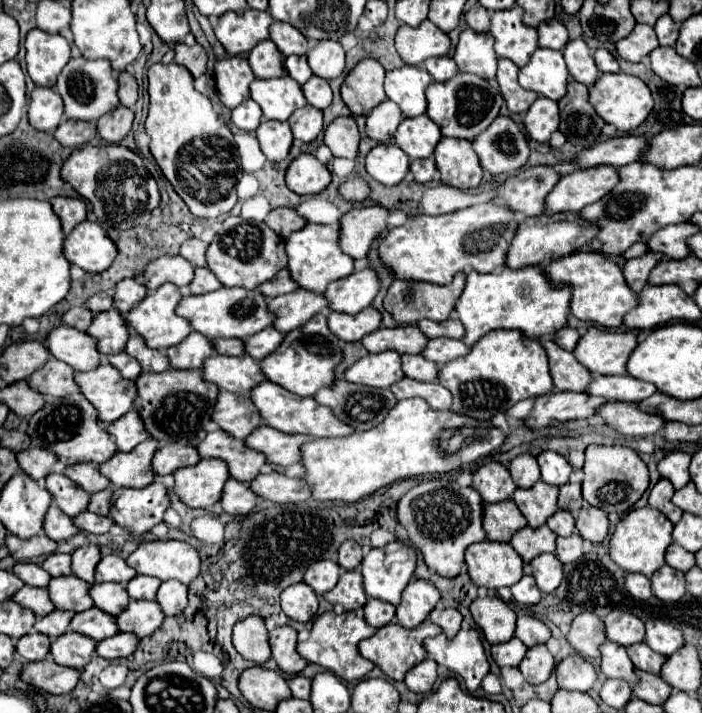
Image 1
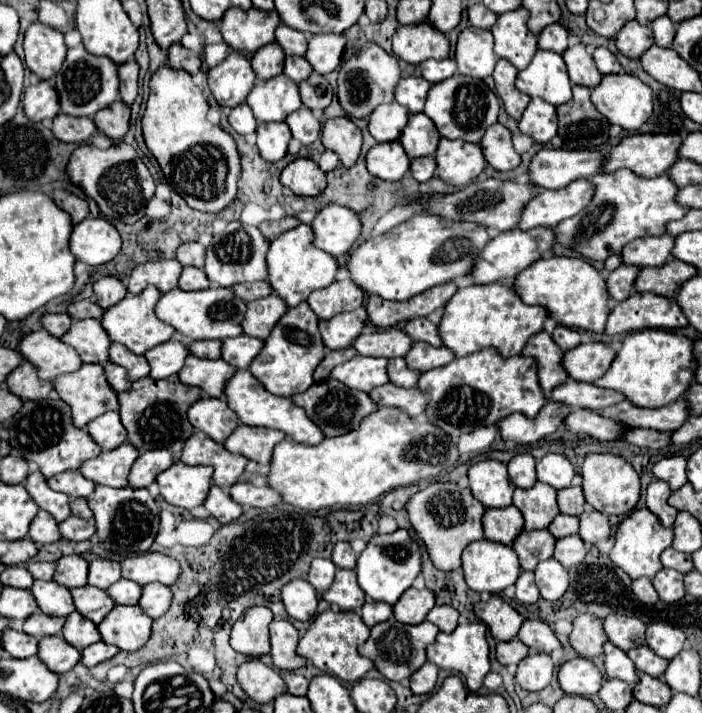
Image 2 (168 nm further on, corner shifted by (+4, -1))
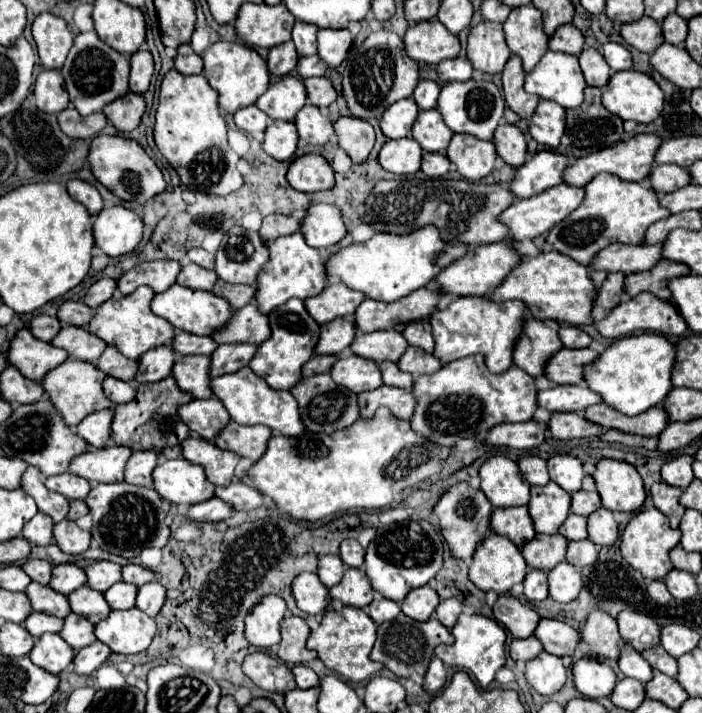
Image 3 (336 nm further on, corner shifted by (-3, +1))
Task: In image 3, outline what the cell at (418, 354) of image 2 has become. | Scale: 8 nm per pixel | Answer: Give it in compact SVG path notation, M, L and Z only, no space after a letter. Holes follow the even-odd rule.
M410 346L404 352L404 356L398 360L398 368L402 372L412 374L412 376L416 376L416 374L432 374L432 372L442 368L442 362L438 358L432 358L432 354L424 352L424 350L416 350L414 346Z

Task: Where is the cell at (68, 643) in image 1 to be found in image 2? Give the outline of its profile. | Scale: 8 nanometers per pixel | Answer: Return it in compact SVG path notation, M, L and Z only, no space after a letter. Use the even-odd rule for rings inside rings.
M45 636L45 638L41 638L37 656L55 674L69 672L81 660L81 652L77 648L73 648L67 640L63 640L63 636Z

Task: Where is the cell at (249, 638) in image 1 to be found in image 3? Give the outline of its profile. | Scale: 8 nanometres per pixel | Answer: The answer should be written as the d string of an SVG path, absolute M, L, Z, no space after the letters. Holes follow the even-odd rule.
M264 596L246 618L246 640L258 648L270 648L280 642L280 620L286 616L286 602L276 596Z

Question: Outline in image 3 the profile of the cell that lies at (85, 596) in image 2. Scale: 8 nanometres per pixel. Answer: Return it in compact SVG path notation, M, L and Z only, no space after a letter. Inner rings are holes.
M80 586L72 594L68 594L68 604L74 614L80 614L82 618L90 620L92 624L98 624L100 620L108 618L110 606L104 600L102 592L96 592L88 586Z

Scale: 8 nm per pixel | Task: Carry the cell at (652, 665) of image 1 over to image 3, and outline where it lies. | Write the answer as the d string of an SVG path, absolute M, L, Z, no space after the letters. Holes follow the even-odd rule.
M660 644L654 648L648 648L642 652L642 656L648 660L648 664L660 672L664 672L666 676L676 676L678 674L678 664L676 658L672 658Z

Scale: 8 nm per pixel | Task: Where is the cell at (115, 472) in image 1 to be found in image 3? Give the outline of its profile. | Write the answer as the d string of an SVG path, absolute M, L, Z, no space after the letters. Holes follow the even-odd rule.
M106 446L100 450L88 450L70 462L68 472L94 482L124 482L124 466L132 450L126 446Z

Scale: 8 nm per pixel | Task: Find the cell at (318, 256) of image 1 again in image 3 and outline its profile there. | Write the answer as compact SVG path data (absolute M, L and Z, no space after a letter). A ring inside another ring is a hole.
M300 232L284 238L276 238L272 244L268 244L268 262L264 264L262 272L256 280L256 296L254 302L262 314L268 314L276 306L288 302L290 298L306 300L310 296L320 294L320 290L326 286L326 260L320 258L316 248L310 248L304 242L304 236Z

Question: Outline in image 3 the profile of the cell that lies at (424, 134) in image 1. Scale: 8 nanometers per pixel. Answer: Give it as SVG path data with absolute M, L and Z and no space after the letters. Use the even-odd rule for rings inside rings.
M438 110L420 112L412 128L412 136L424 152L446 152L452 134L454 132L444 124Z

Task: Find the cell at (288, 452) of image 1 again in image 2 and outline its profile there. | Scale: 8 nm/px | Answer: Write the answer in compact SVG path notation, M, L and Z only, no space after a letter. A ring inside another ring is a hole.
M239 424L235 428L235 432L225 440L225 448L229 452L255 460L263 466L269 466L269 456L273 456L273 448L281 440L285 440L285 432L281 432L281 430L253 428L253 426Z

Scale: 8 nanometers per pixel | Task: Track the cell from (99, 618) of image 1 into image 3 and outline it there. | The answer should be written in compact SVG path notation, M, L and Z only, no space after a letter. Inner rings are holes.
M68 614L64 618L64 626L60 630L60 636L68 642L68 646L72 646L74 650L80 650L84 646L90 646L92 642L96 642L94 636L94 626L86 620L80 618L76 614Z

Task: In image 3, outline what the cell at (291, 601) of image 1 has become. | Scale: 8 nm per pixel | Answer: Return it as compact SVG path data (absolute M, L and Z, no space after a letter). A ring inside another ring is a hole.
M302 572L294 582L292 582L292 594L296 598L296 604L300 610L308 614L320 614L328 608L330 604L330 594L326 586L318 580L316 574L312 572Z

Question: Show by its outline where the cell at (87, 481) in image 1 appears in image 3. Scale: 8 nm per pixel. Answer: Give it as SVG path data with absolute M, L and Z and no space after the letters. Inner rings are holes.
M60 474L60 476L50 476L44 480L44 486L52 492L64 494L68 500L84 500L90 490L90 482L86 478L74 476L74 474Z

